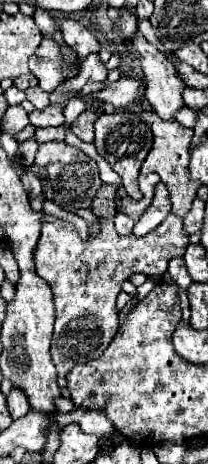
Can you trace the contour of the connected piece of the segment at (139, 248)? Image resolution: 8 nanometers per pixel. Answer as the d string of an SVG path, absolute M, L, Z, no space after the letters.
M173 213L151 233L143 237L135 235L119 235L115 233L113 221L105 219L103 221L103 231L97 237L89 237L87 243L83 243L73 227L59 227L55 223L45 221L41 229L41 239L35 249L35 265L37 265L37 275L49 283L55 295L55 333L51 341L51 355L57 367L59 375L67 375L75 365L83 361L91 361L95 357L101 357L103 351L109 347L111 339L115 337L119 329L119 319L117 319L117 295L119 295L119 285L129 279L133 273L145 273L145 275L161 275L167 271L167 265L173 257L183 257L185 249L189 245L189 237L183 231L183 219L173 217Z

